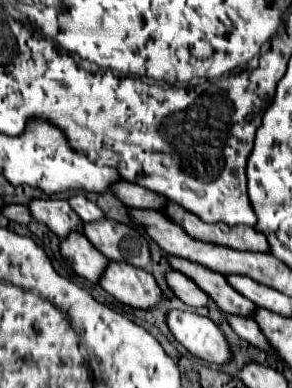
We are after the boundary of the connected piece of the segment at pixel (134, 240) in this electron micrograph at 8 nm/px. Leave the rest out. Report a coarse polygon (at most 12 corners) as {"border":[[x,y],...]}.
{"border":[[84,223],[86,239],[110,261],[146,267],[148,241],[128,225]]}

